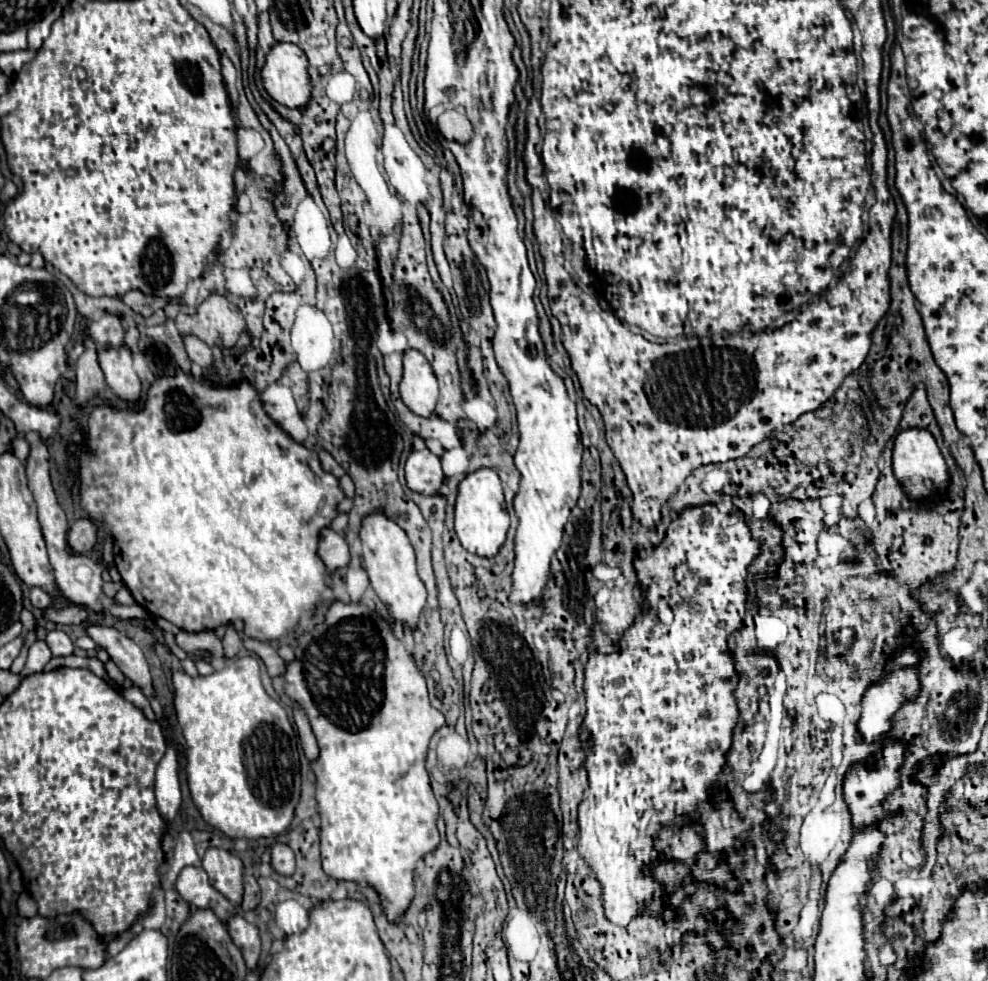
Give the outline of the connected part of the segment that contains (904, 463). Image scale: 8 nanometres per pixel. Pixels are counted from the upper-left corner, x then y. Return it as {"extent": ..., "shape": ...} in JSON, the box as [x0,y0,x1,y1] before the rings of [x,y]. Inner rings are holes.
{"extent":[893,428,949,500],"shape":[[[913,428],[913,430],[903,430],[899,432],[897,440],[895,440],[895,450],[893,450],[893,470],[895,470],[895,476],[901,480],[905,492],[913,498],[913,500],[927,500],[933,496],[933,492],[939,492],[943,494],[949,486],[949,472],[947,472],[947,464],[935,444],[935,438],[927,432],[927,430],[919,430],[919,428]],[[929,478],[933,480],[935,488],[929,490],[923,480]]]}

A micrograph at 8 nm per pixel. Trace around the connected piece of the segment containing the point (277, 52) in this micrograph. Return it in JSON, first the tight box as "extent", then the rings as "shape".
{"extent":[261,42,311,110],"shape":[[[277,42],[265,60],[265,66],[261,70],[261,78],[263,78],[263,86],[269,92],[269,96],[273,100],[277,100],[279,104],[287,106],[287,108],[299,108],[303,110],[309,100],[311,100],[311,78],[309,78],[309,60],[305,56],[305,52],[301,48],[297,48],[295,44],[287,44],[287,42]]]}

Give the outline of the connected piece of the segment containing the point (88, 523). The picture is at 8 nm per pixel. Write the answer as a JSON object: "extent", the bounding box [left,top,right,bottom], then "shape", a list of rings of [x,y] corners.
{"extent":[69,518,97,554],"shape":[[[89,518],[75,520],[75,524],[69,530],[69,546],[73,552],[83,554],[89,552],[97,542],[97,526]]]}

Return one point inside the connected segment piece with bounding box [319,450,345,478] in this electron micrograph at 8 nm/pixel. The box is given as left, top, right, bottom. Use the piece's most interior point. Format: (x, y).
(328, 462)

